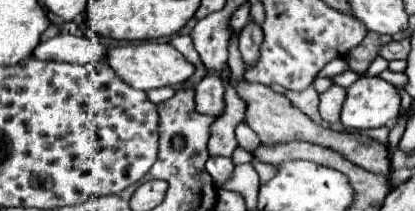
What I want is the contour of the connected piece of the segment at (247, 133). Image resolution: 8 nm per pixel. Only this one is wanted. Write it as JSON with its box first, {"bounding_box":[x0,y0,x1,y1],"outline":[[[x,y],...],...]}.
{"bounding_box":[235,123,259,151],"outline":[[[239,123],[239,125],[235,127],[235,135],[237,135],[239,147],[243,147],[243,149],[247,149],[247,151],[255,149],[255,145],[259,143],[257,133],[255,133],[247,123]]]}

